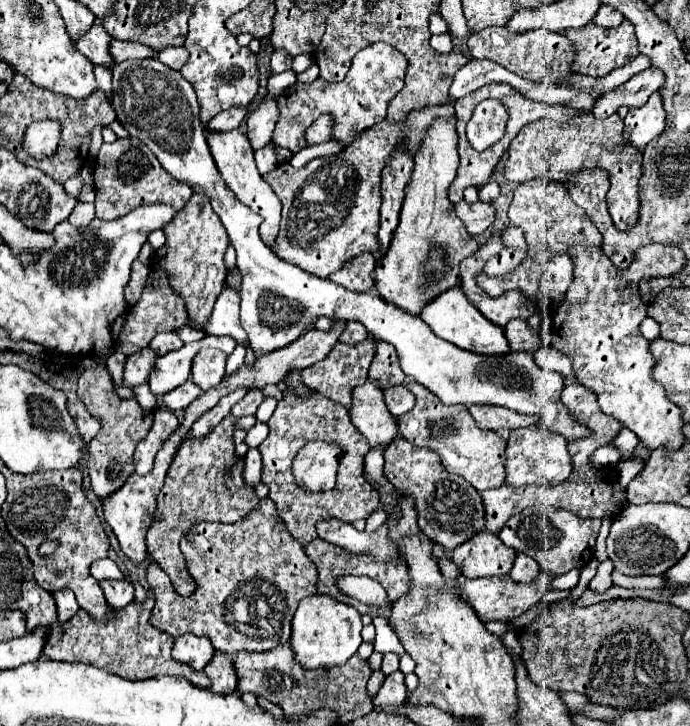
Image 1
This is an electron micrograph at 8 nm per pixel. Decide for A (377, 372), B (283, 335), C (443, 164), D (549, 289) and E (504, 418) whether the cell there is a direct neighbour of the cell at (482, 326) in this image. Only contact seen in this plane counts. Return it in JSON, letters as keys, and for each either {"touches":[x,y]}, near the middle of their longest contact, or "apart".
{"A":"apart","B":{"touches":[457,345]},"C":{"touches":[437,297]},"D":"apart","E":"apart"}

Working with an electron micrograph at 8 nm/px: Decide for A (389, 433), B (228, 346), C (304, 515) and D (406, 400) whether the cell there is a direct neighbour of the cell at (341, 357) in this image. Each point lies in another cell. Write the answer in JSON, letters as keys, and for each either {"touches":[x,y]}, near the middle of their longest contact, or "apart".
{"A":{"touches":[352,392]},"B":"apart","C":{"touches":[331,399]},"D":"apart"}

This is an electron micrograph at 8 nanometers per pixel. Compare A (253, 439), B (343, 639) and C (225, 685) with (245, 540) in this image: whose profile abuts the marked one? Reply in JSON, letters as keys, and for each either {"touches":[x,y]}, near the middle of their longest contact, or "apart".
{"A":"apart","B":{"touches":[294,614]},"C":{"touches":[224,652]}}

